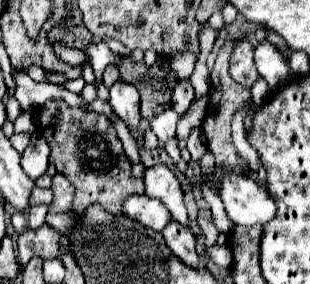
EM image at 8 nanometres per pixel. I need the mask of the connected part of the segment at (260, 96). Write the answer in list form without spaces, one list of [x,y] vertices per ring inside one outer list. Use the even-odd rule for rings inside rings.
[[[259,78],[250,91],[254,104],[261,105],[268,97],[268,84],[263,78]]]

